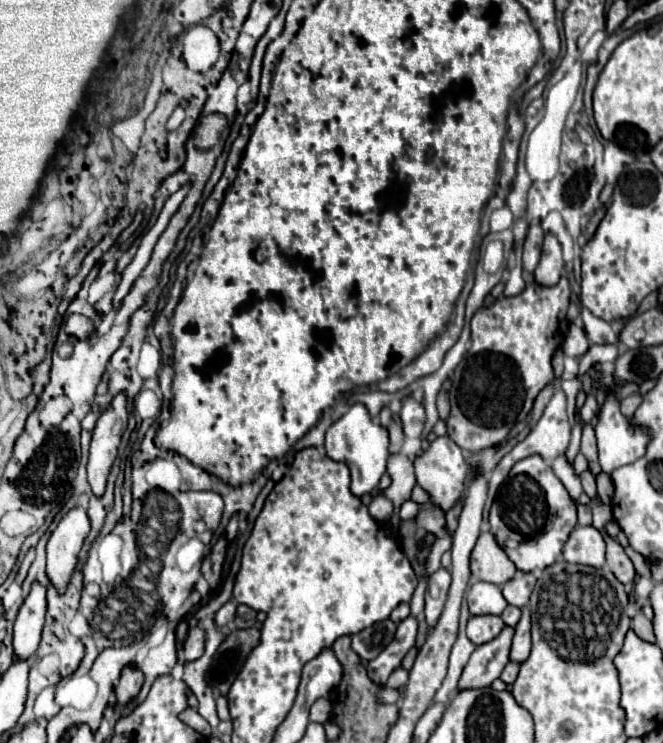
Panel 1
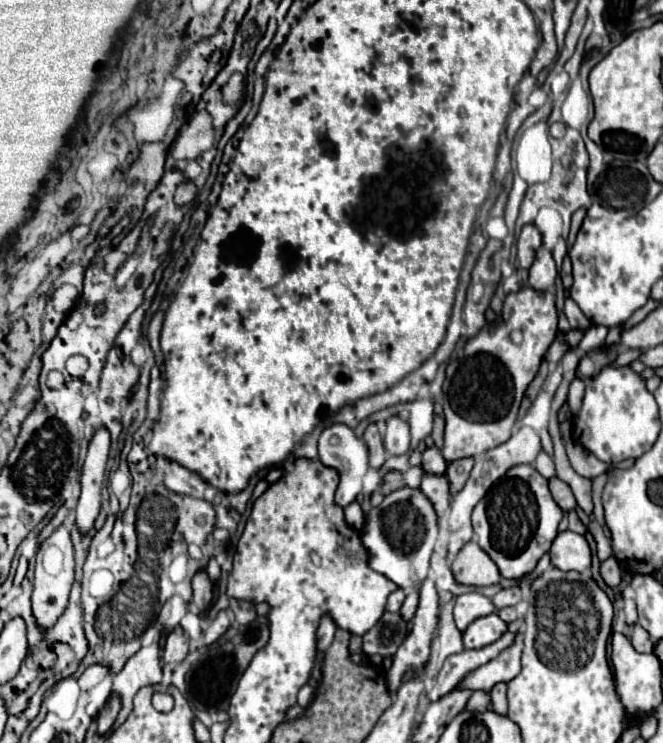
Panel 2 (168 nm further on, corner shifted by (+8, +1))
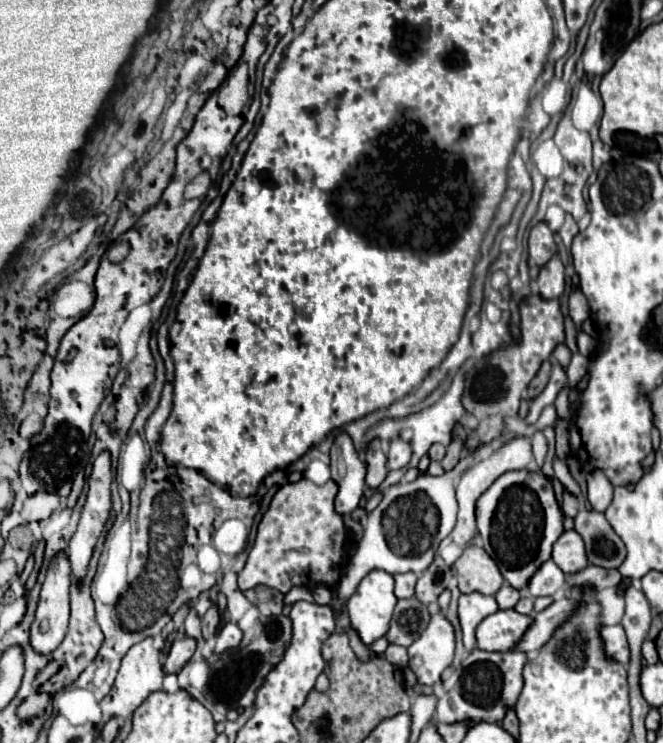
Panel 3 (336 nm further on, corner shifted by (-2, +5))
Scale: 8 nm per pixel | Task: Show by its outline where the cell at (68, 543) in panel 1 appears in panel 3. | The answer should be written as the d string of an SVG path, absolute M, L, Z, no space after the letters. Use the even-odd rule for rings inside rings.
M59 553L53 563L49 565L47 571L47 579L43 583L41 589L41 599L37 605L37 615L35 621L31 625L31 635L29 635L29 643L33 647L35 653L39 655L49 655L51 651L55 651L59 647L59 643L63 641L65 633L67 633L67 621L69 621L69 587L71 587L71 567L67 561L67 553Z

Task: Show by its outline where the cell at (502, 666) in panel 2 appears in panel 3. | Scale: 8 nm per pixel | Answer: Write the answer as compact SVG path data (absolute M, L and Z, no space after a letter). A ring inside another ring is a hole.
M473 649L467 659L453 671L449 679L443 681L445 695L437 703L435 719L443 723L459 723L467 721L469 727L475 723L499 723L503 715L513 709L517 703L519 691L523 687L523 665L527 657L523 651L507 651L507 653L489 653L481 649ZM493 663L493 665L489 665Z

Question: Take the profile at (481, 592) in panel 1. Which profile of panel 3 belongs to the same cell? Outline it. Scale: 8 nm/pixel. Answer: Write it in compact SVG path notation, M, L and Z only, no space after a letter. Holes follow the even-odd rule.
M469 593L469 595L461 595L459 597L459 607L457 607L457 617L461 623L461 631L463 631L463 645L467 651L471 651L475 647L475 629L477 625L491 613L495 613L497 601L489 595L481 595L481 593Z

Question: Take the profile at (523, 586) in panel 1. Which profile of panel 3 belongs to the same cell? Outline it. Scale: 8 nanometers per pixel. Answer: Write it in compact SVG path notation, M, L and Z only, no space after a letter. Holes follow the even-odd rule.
M503 585L497 593L495 593L495 601L499 605L499 609L511 609L515 607L515 603L519 601L521 593L517 589L513 589L511 585Z

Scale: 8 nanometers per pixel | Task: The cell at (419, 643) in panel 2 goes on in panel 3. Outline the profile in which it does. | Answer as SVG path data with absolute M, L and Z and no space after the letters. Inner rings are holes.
M443 611L431 613L429 627L409 647L409 669L423 685L435 685L441 673L451 665L455 651L455 635Z

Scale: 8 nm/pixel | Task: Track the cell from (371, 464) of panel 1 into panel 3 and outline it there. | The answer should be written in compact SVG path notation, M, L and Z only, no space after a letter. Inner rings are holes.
M339 433L331 447L331 479L337 483L339 493L335 497L335 511L339 515L351 515L363 497L367 465L359 459L353 441L347 433Z

